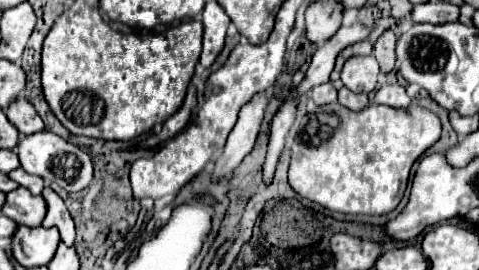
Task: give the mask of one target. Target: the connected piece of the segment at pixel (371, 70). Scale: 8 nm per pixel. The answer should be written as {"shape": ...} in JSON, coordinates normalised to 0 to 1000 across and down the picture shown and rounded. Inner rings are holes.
{"shape":[[[779,204],[729,211],[712,263],[712,300],[737,344],[775,344],[787,322],[791,241]]]}

